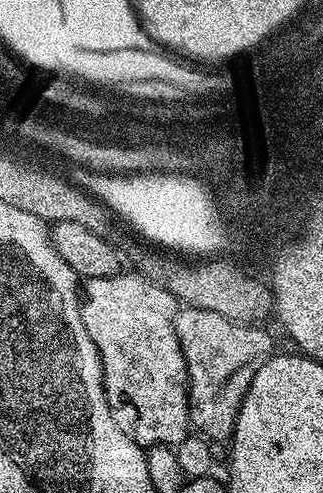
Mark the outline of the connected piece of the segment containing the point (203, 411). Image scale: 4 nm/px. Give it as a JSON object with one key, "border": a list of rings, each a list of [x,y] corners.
{"border":[[[182,307],[175,323],[189,375],[190,425],[210,442],[232,441],[237,411],[259,366],[268,362],[274,351],[273,340],[264,327],[228,320],[223,314],[202,308]]]}

